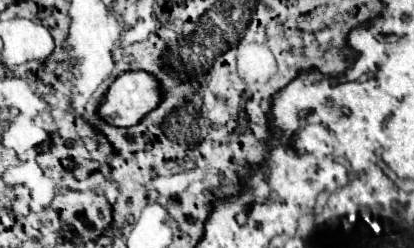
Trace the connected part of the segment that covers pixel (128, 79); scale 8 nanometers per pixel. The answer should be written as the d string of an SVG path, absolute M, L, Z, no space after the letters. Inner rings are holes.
M124 72L120 74L104 94L98 114L110 126L134 126L160 102L156 94L156 78L148 72Z

